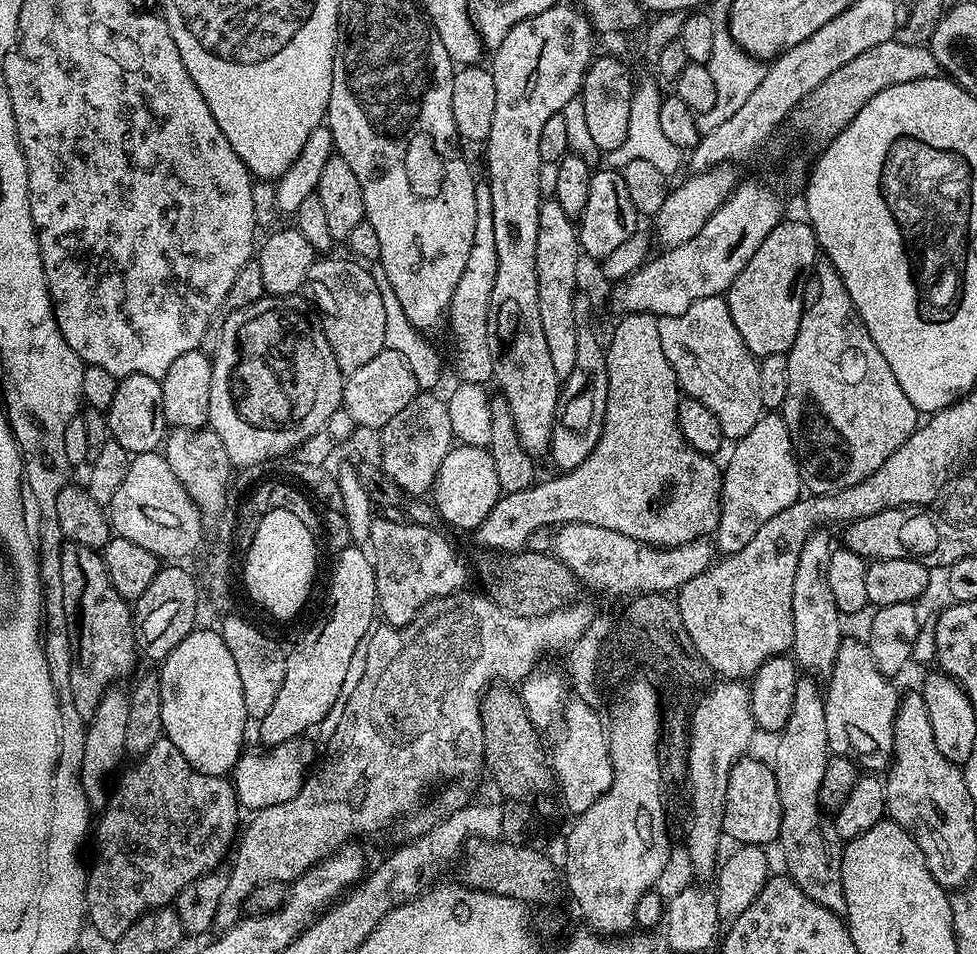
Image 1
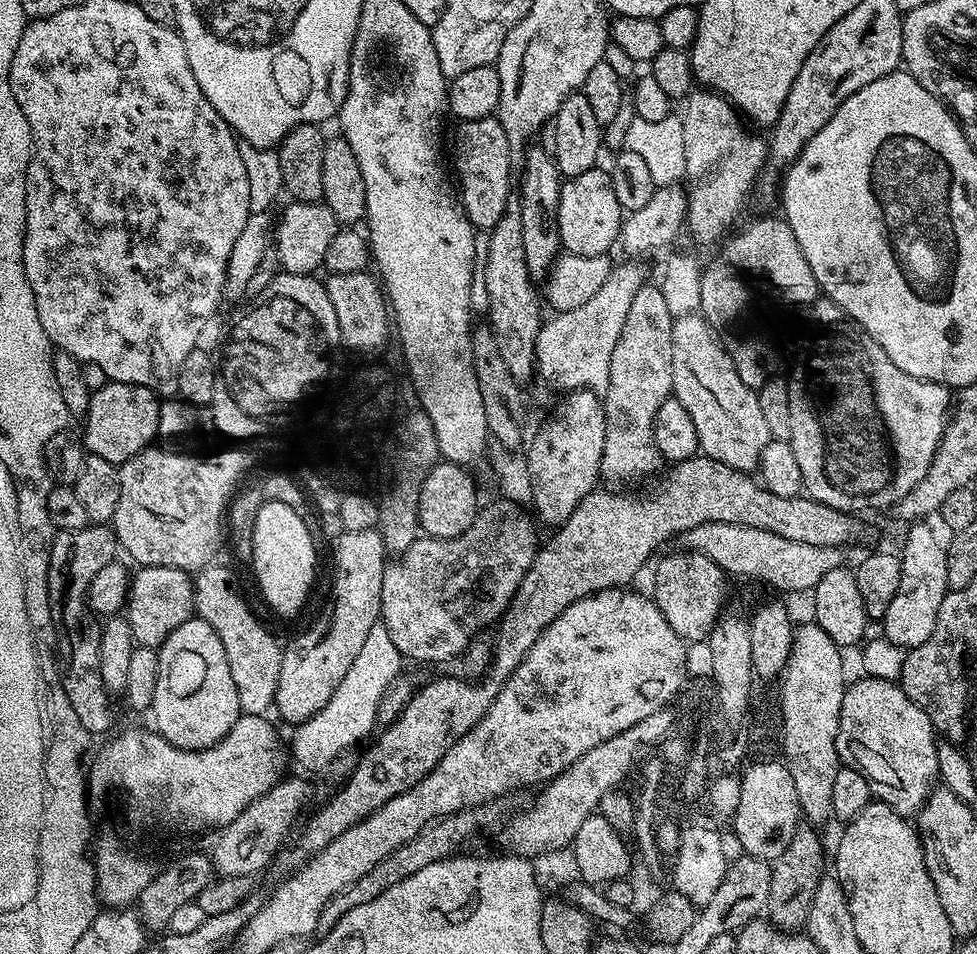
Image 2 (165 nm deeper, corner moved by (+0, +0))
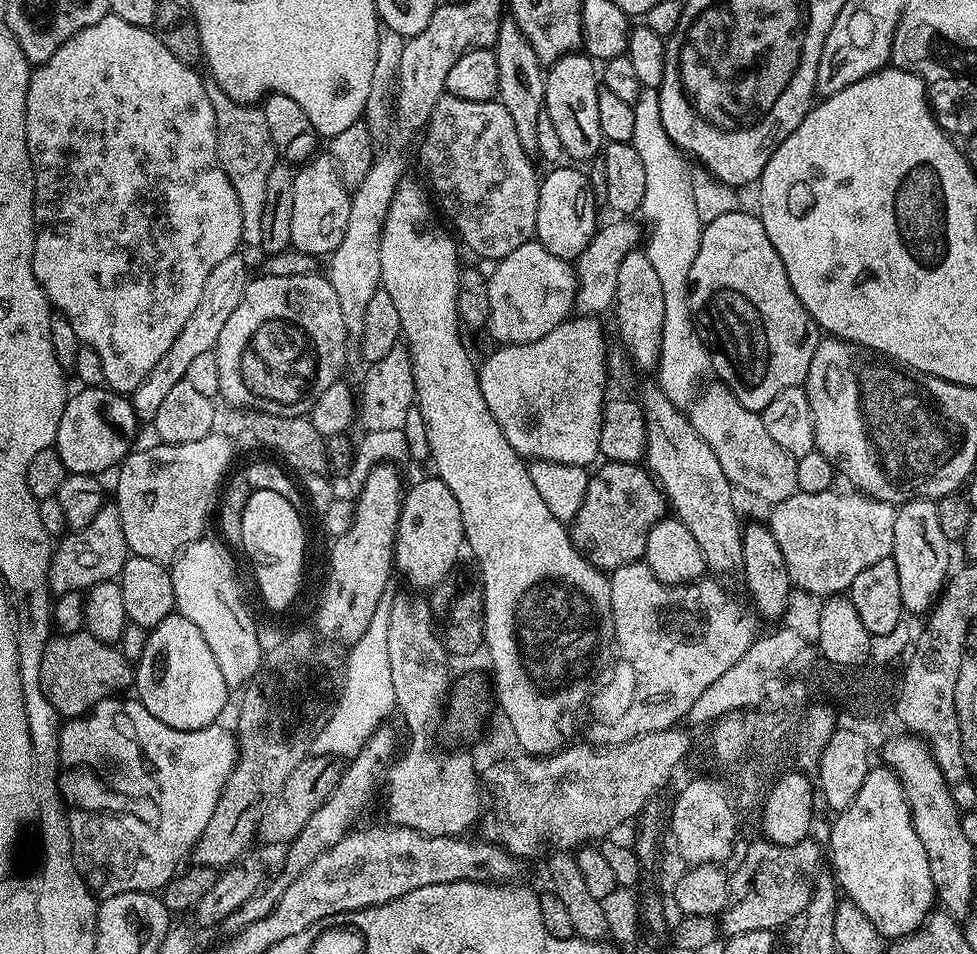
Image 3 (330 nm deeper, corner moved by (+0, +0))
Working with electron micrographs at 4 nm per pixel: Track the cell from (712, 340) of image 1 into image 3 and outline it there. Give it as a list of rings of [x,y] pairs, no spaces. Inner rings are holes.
[[[712,382],[712,385],[706,388],[692,401],[690,419],[694,430],[698,430],[702,442],[706,442],[710,450],[714,450],[714,458],[718,458],[718,466],[722,466],[722,474],[726,474],[726,478],[739,491],[741,488],[742,491],[749,492],[750,495],[757,496],[760,500],[765,500],[768,506],[780,504],[794,495],[798,491],[796,487],[797,457],[782,450],[782,446],[778,446],[778,442],[774,442],[774,438],[766,434],[763,415],[754,410],[746,410],[746,406],[742,406],[742,402],[738,402],[738,398],[734,398],[734,394],[724,384]]]

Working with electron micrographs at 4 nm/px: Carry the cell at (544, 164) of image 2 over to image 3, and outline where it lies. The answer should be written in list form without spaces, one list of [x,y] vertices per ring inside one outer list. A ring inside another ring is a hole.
[[[511,18],[500,22],[498,38],[494,45],[498,58],[498,90],[496,91],[498,103],[510,114],[514,121],[514,130],[518,130],[518,142],[530,153],[535,153],[538,146],[538,114],[544,111],[544,78],[545,65],[534,54],[534,46],[522,34],[522,30]]]

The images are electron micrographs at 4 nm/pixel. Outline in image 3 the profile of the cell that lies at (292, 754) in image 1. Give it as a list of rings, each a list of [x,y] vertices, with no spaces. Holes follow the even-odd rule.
[[[113,698],[98,702],[98,706],[91,708],[87,714],[71,717],[60,729],[60,798],[64,802],[64,815],[68,817],[68,829],[72,839],[70,849],[72,861],[92,895],[97,898],[127,892],[156,894],[169,884],[181,865],[189,859],[198,838],[202,838],[202,830],[206,830],[206,822],[210,822],[210,814],[214,814],[214,806],[218,806],[218,798],[234,770],[238,751],[235,735],[229,729],[227,732],[222,726],[223,723],[217,722],[208,728],[198,730],[174,730],[174,726],[158,722],[158,718],[154,718],[154,714],[150,714],[150,710],[146,710],[146,706],[142,706],[139,700],[124,699],[128,698]]]

